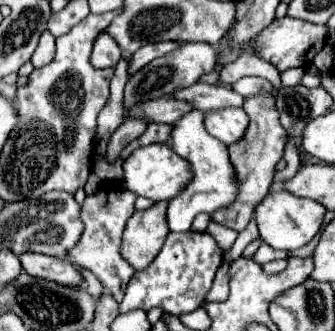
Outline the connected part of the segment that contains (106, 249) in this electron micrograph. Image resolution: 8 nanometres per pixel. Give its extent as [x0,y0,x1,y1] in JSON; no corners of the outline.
[66,185,136,303]

